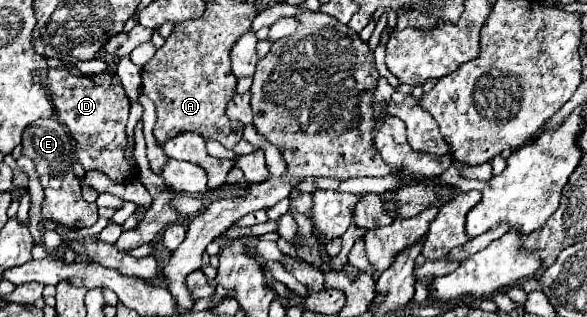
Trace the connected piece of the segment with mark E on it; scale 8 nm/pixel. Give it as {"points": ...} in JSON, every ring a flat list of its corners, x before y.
{"points":[[55,117,41,119,41,121,35,121,33,125,29,125,27,129,23,129,21,147,23,147,23,155,31,157,35,161,41,185,45,189,45,201,41,205,43,217,53,219,67,227,75,227,75,229,95,225,99,219,97,205,83,201,79,179,73,175,73,169,71,169,75,155,73,155,73,141,71,141,69,131]]}

